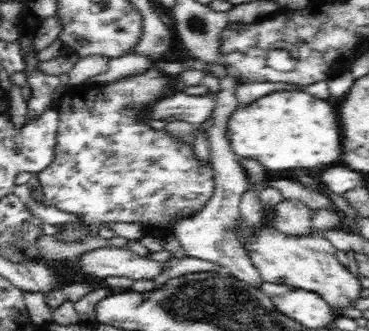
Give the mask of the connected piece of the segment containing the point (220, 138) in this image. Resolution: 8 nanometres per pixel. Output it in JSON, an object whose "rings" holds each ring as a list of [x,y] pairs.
{"rings":[[[226,68],[227,73],[220,76],[219,92],[217,92],[217,102],[213,110],[215,121],[209,130],[209,147],[211,164],[214,170],[214,191],[211,198],[206,202],[202,211],[192,219],[183,219],[172,231],[172,234],[179,239],[181,247],[187,256],[210,260],[216,262],[224,268],[224,271],[236,279],[242,280],[248,286],[261,289],[263,277],[260,272],[251,264],[246,250],[237,241],[236,226],[241,221],[240,198],[249,186],[247,172],[239,164],[239,158],[231,152],[229,140],[225,138],[225,124],[227,118],[233,114],[237,108],[239,100],[235,96],[235,90],[240,84],[240,77],[232,70]]]}

